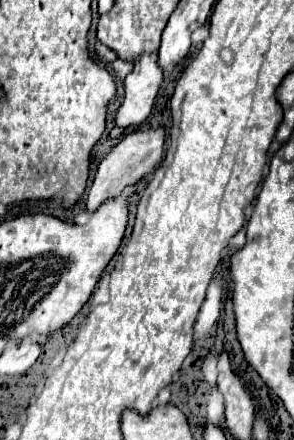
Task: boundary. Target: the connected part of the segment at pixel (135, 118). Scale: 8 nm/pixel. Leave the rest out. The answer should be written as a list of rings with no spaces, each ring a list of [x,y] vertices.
[[[157,51],[139,57],[133,71],[125,77],[125,97],[123,105],[117,111],[115,123],[123,129],[131,125],[141,125],[153,109],[153,101],[161,83],[163,69],[159,69]]]

